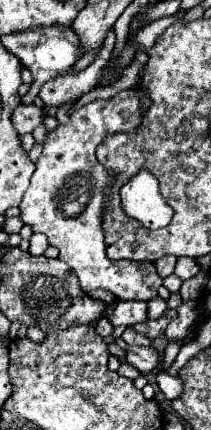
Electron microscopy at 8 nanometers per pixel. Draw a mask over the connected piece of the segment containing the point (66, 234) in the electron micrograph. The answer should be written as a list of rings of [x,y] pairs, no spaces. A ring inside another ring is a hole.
[[[133,89],[119,91],[111,99],[97,99],[83,107],[77,107],[69,115],[69,123],[59,123],[53,131],[47,131],[43,153],[37,159],[37,169],[31,175],[31,185],[19,205],[23,225],[29,225],[33,233],[43,233],[49,245],[59,249],[59,259],[69,265],[77,275],[81,291],[91,293],[93,289],[111,291],[117,299],[149,301],[157,297],[157,289],[163,279],[157,275],[155,265],[149,261],[109,261],[103,243],[103,213],[105,213],[105,189],[113,183],[113,175],[97,161],[95,147],[109,135],[131,131],[141,123],[139,99]],[[79,195],[87,197],[87,205],[79,217],[65,217],[59,209],[65,201],[77,201]]]

